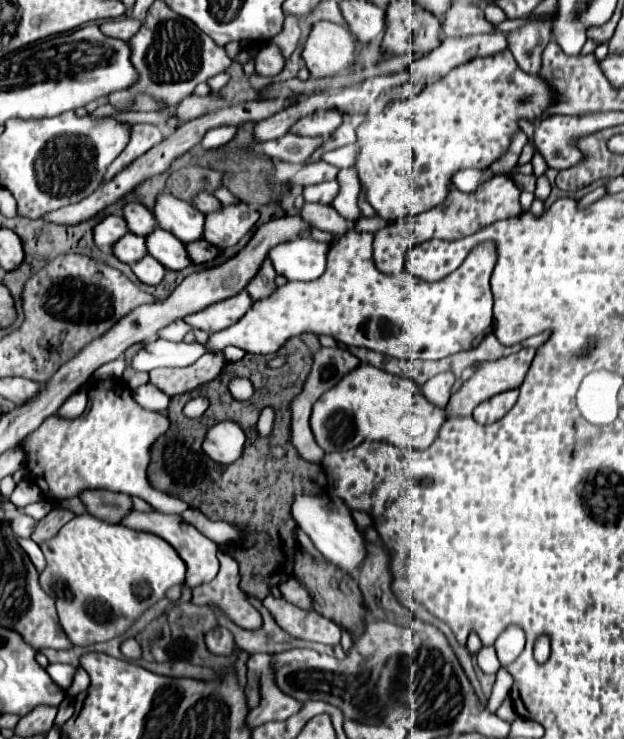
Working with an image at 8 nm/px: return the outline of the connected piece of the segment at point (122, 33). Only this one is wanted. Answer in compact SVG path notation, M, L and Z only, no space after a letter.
M121 18L121 20L107 20L101 24L101 30L107 36L117 36L121 40L129 40L133 38L133 34L137 34L137 30L141 28L141 20L135 18Z

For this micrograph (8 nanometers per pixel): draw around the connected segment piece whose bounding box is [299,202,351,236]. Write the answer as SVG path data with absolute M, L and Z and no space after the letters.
M303 204L301 214L299 214L307 224L325 230L325 232L333 232L335 236L341 236L343 232L347 232L351 228L351 222L345 220L333 206L325 206L325 204Z

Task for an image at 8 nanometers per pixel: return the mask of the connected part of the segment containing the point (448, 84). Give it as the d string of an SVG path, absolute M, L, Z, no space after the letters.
M509 50L485 58L473 58L467 64L453 68L445 78L427 86L419 96L391 102L381 114L367 118L357 128L357 144L359 144L357 172L361 184L365 186L367 202L387 222L411 214L421 214L437 206L439 202L445 200L449 190L447 186L457 170L489 168L509 148L513 132L519 130L517 122L521 118L533 122L545 112L545 106L551 104L553 104L553 92L549 90L549 86L539 76L521 72Z

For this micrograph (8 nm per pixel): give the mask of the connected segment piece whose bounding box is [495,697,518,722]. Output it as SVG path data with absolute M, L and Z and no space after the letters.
M510 697L506 698L501 706L495 712L501 720L507 720L507 722L513 722L515 718L517 718L517 714L515 714L515 709L513 706L513 702Z

